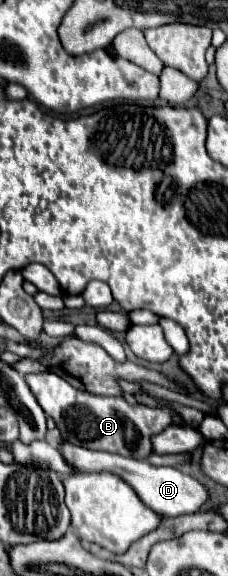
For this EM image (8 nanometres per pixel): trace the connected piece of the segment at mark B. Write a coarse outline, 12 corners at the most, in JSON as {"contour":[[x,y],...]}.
{"contour":[[24,378],[62,438],[144,460],[178,412]]}

